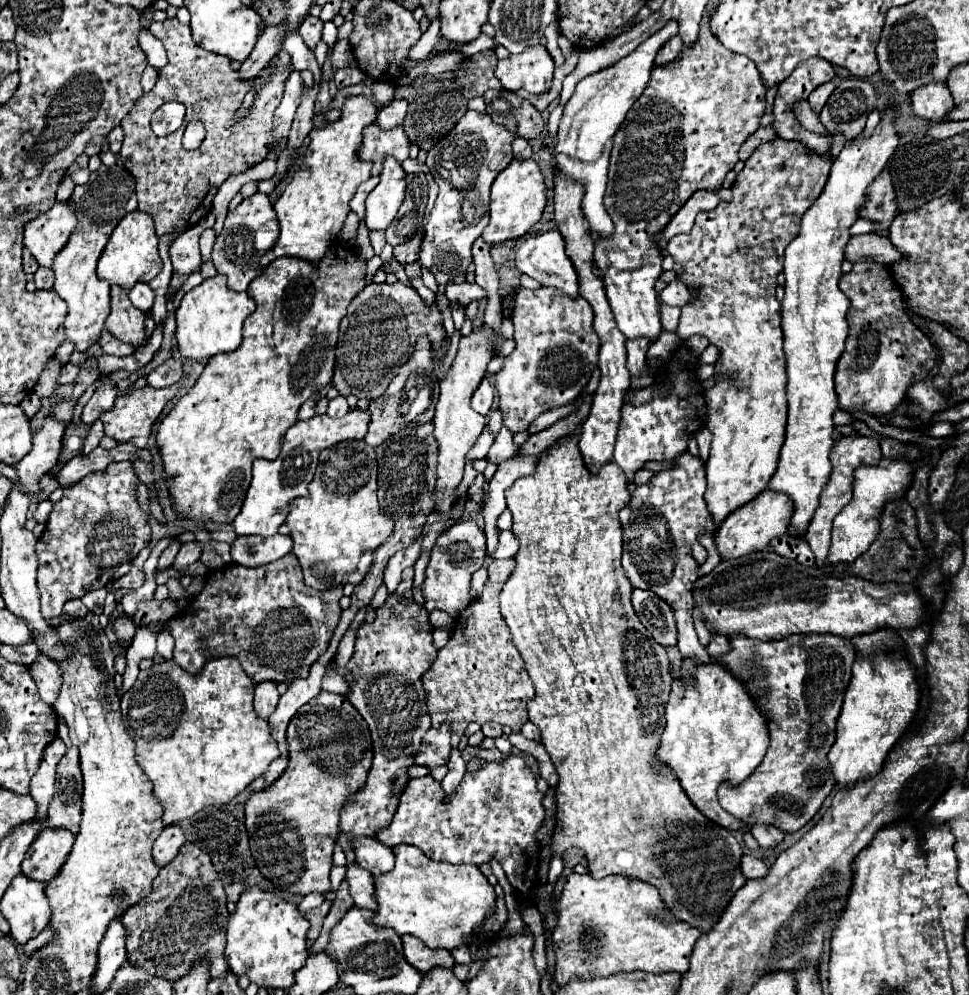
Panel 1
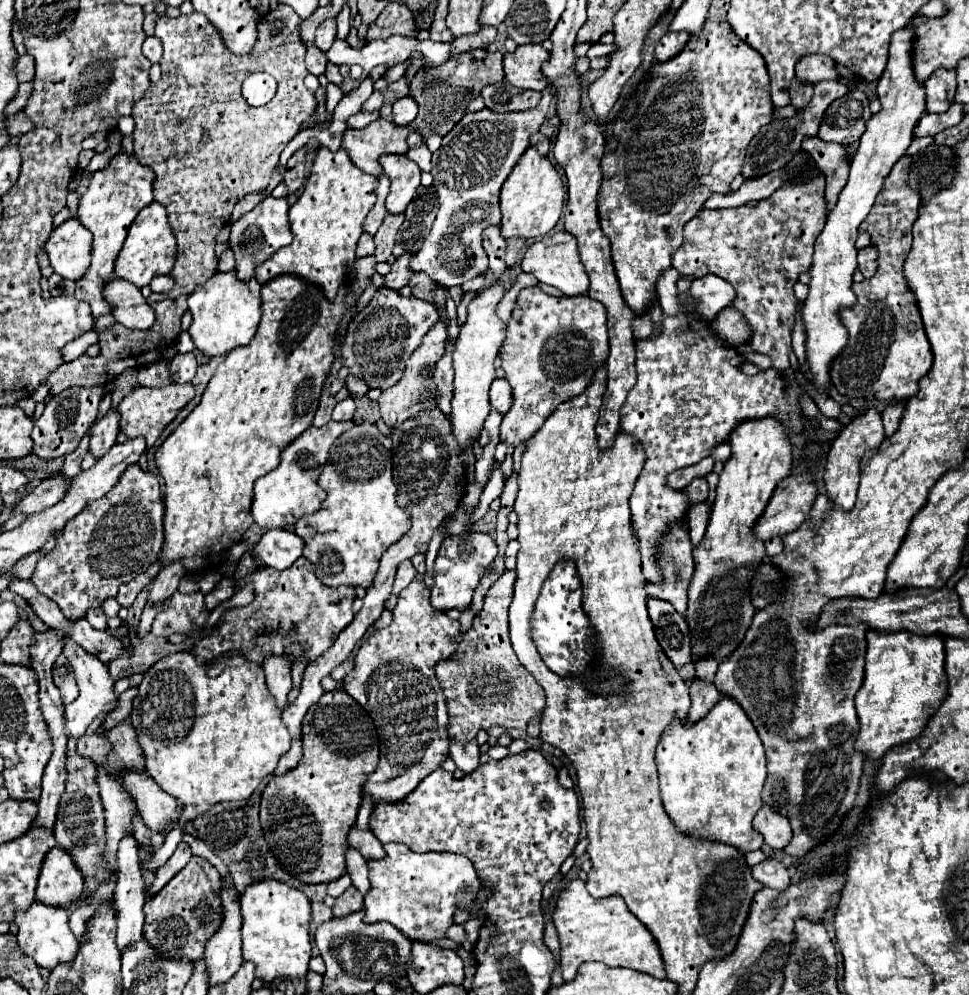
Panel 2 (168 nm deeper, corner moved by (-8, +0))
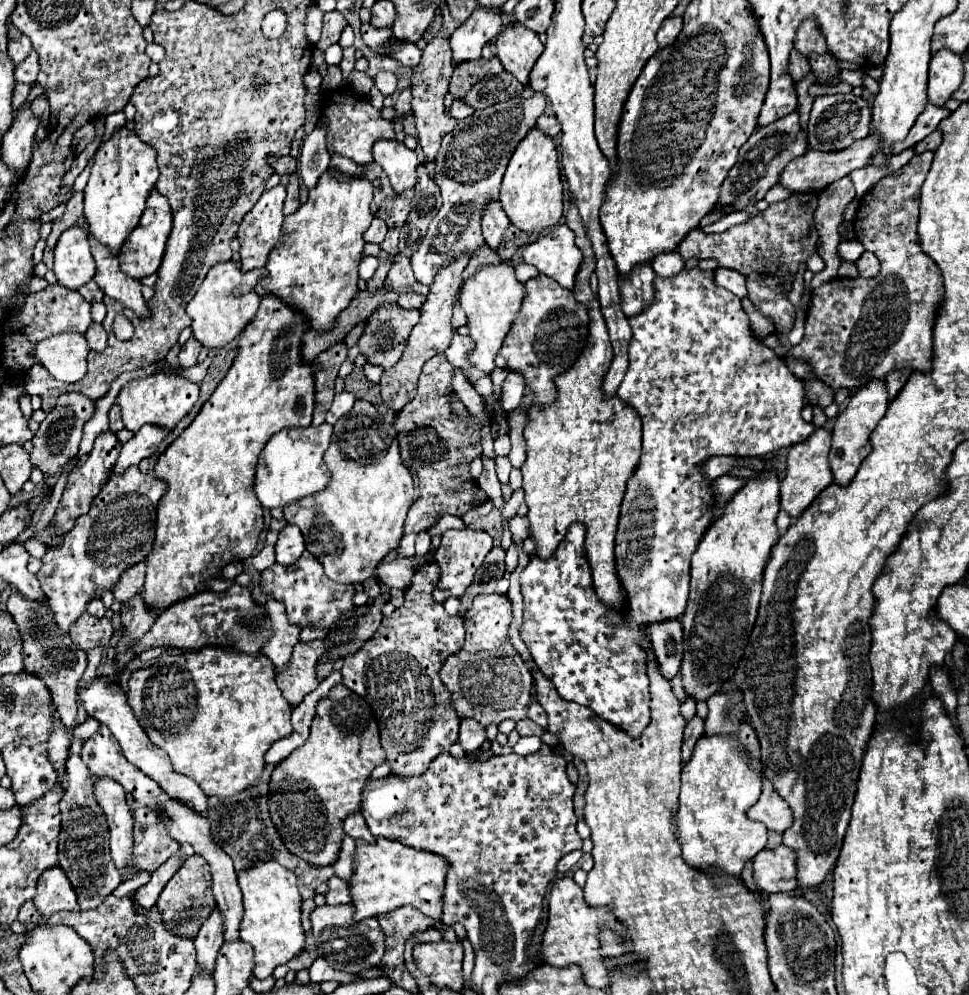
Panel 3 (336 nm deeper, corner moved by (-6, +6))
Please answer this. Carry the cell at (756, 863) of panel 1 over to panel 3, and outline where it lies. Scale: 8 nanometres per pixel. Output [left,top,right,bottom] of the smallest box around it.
[753,846,797,892]

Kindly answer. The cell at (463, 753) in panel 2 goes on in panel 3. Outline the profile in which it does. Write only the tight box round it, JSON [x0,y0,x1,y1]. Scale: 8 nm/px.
[459,720,487,756]

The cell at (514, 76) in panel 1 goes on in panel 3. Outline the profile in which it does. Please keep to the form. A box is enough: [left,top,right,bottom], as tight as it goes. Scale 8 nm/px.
[495,24,543,84]

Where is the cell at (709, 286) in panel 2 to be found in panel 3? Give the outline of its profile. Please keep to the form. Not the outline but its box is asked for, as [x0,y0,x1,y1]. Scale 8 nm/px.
[715,268,747,298]

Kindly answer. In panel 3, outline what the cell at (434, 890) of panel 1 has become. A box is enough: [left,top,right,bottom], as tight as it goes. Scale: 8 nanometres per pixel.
[349,838,451,922]

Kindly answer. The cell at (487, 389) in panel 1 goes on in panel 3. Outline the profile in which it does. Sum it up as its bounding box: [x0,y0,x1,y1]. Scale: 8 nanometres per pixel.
[499,372,525,412]

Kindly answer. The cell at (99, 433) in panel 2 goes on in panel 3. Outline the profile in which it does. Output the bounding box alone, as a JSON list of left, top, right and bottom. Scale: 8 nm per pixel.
[53,430,121,536]

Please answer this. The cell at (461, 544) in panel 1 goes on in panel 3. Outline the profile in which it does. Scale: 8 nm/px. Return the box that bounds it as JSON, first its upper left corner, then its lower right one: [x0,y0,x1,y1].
[433,530,493,602]

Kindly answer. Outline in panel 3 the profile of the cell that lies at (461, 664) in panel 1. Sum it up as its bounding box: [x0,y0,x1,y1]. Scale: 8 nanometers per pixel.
[439,594,533,726]

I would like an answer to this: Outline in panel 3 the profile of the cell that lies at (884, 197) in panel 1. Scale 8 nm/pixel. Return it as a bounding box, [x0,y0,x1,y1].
[787,152,943,390]

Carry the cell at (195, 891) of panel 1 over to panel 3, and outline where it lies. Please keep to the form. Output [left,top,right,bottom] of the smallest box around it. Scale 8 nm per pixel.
[155,854,215,938]

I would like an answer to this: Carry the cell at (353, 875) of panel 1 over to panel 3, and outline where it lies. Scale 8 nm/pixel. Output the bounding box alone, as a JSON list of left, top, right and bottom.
[333,836,355,880]

